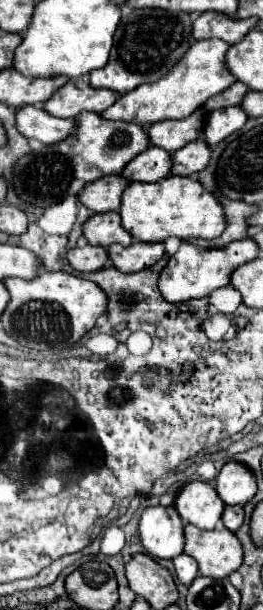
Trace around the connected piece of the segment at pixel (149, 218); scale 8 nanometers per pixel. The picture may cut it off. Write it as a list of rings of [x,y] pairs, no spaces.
[[[169,175],[157,183],[129,183],[121,197],[121,225],[141,243],[161,243],[167,237],[215,239],[223,233],[227,221],[221,203],[207,193],[197,179]]]

